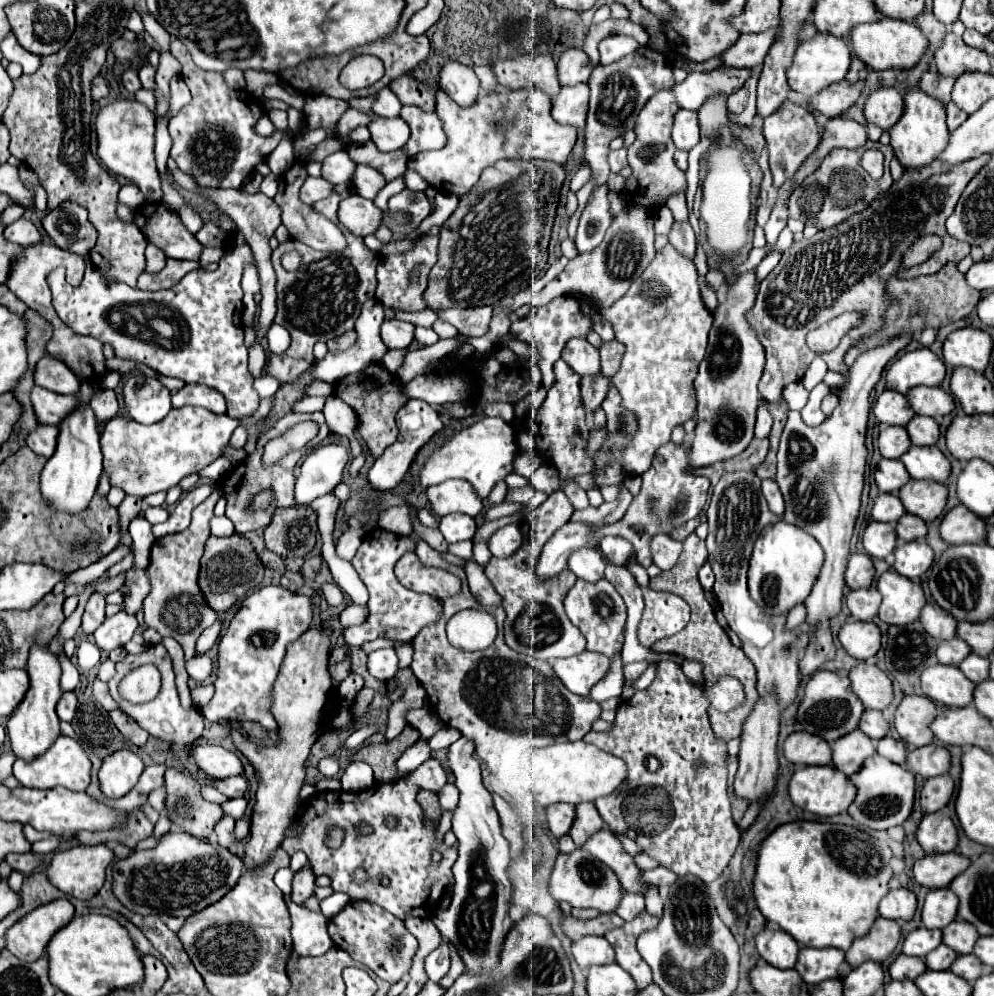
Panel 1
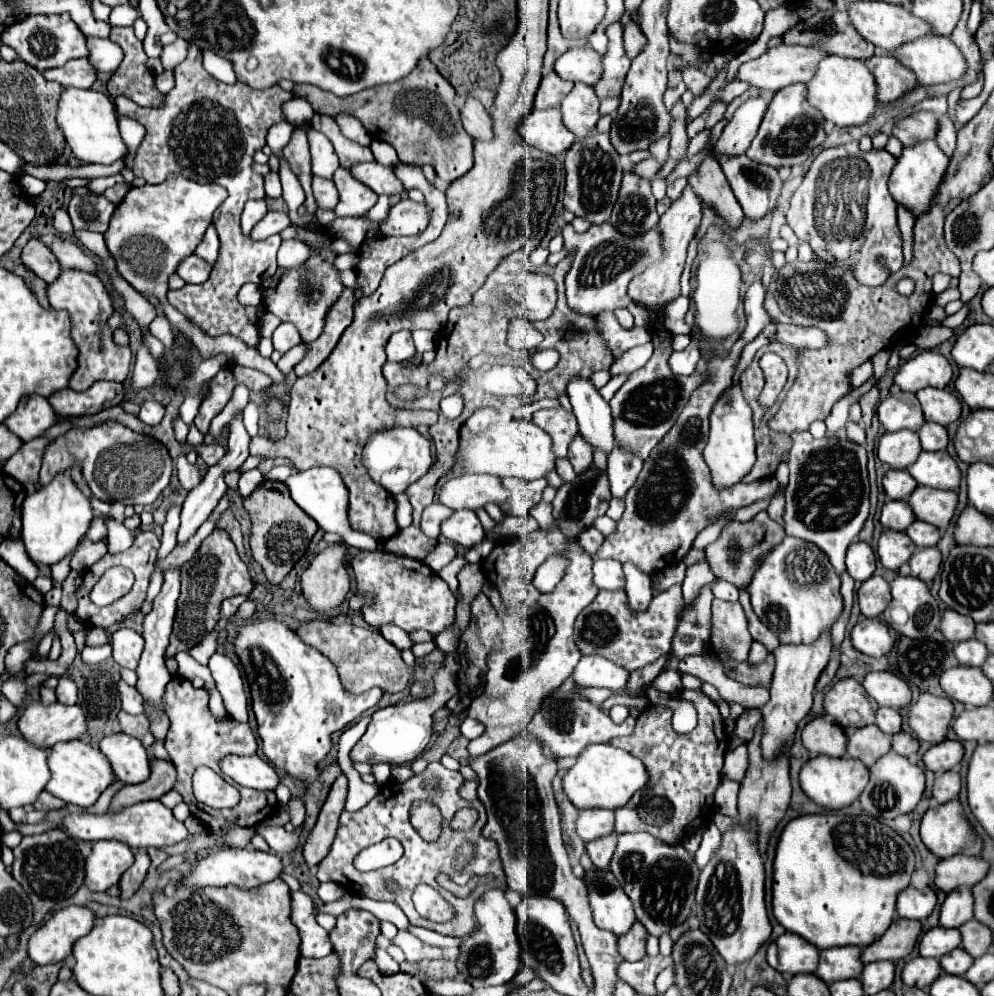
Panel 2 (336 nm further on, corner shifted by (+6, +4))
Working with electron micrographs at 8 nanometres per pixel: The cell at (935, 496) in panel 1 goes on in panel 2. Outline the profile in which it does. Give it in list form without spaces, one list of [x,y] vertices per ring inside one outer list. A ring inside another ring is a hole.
[[[917,486],[917,490],[907,498],[907,504],[913,508],[917,520],[929,522],[939,530],[945,530],[953,520],[957,508],[957,492]]]

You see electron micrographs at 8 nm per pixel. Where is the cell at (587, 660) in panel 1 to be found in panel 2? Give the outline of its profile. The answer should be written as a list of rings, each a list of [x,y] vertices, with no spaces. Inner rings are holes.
[[[583,656],[571,676],[577,686],[583,688],[609,688],[609,690],[623,690],[629,682],[629,670],[621,668],[619,664],[599,658],[599,656]]]

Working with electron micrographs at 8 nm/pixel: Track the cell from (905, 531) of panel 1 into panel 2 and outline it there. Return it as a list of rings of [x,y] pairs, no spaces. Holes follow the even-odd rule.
[[[915,520],[909,528],[907,528],[907,536],[921,548],[925,546],[935,546],[941,538],[941,530],[935,528],[933,524],[927,524],[927,522],[921,522],[921,520]]]

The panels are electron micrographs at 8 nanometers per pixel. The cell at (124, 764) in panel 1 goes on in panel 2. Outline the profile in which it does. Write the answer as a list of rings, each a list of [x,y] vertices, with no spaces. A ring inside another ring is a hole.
[[[111,734],[101,740],[99,748],[109,758],[115,776],[125,784],[145,782],[151,774],[145,746],[127,734]]]

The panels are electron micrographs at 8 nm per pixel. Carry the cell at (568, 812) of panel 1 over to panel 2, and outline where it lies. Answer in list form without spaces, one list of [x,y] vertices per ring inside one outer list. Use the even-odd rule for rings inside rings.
[[[599,808],[581,810],[577,818],[577,832],[585,842],[613,834],[615,832],[613,810],[599,810]]]

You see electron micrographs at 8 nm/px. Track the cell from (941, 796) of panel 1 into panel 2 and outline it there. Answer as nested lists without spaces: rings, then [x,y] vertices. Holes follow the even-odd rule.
[[[955,770],[937,774],[935,786],[933,786],[933,798],[939,804],[945,804],[945,802],[957,798],[959,792],[961,792],[961,778],[959,778],[959,774]]]

